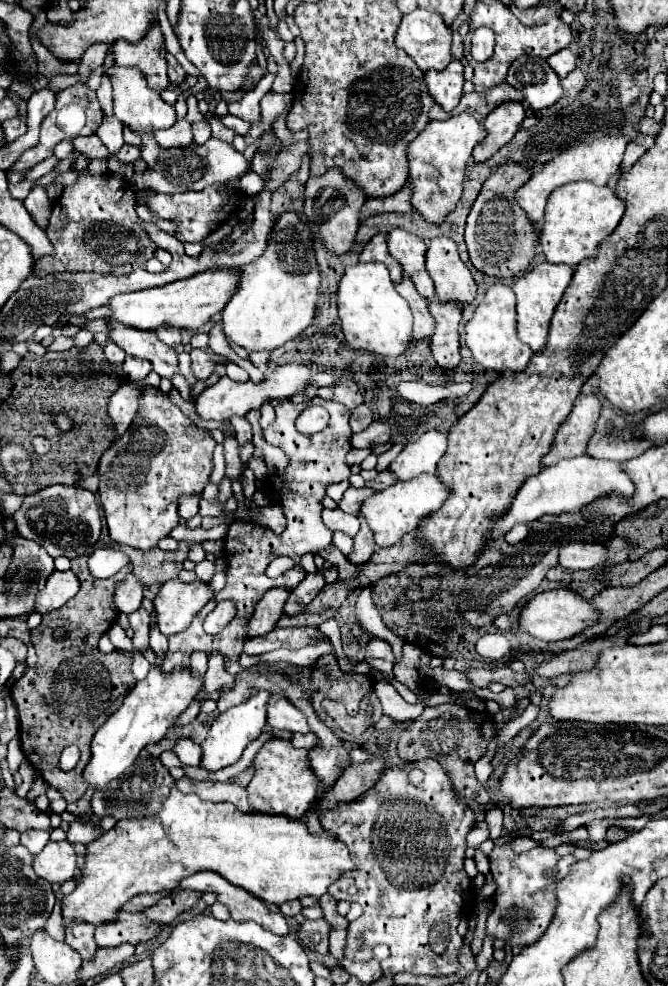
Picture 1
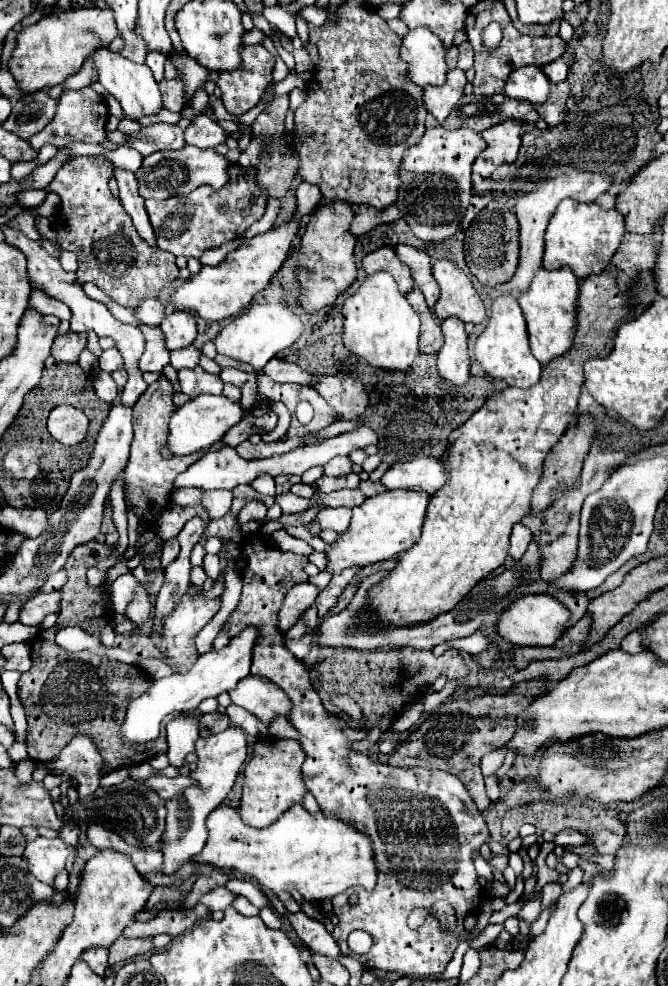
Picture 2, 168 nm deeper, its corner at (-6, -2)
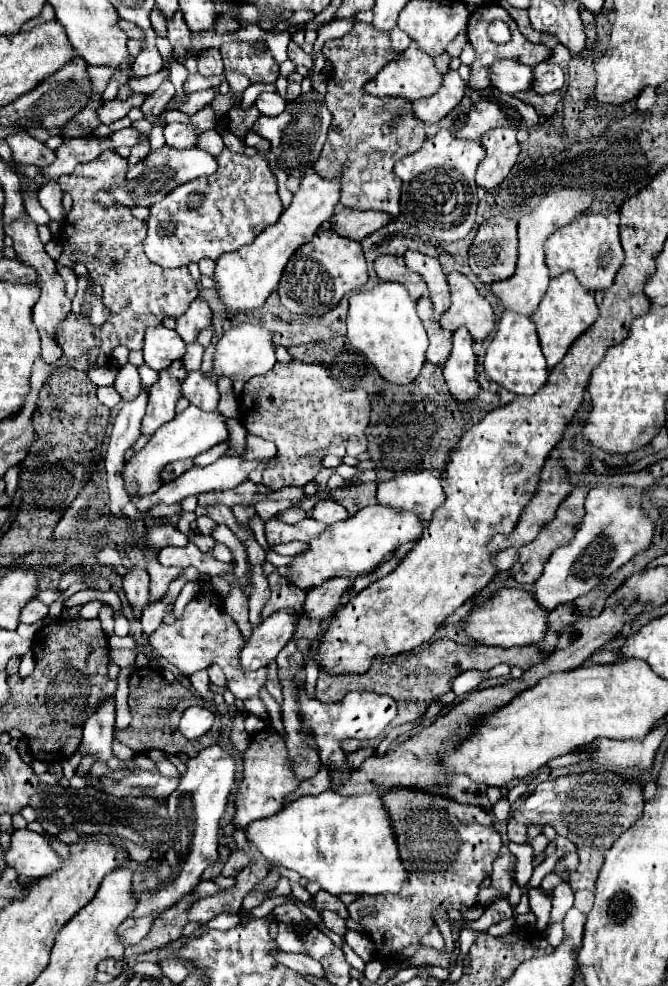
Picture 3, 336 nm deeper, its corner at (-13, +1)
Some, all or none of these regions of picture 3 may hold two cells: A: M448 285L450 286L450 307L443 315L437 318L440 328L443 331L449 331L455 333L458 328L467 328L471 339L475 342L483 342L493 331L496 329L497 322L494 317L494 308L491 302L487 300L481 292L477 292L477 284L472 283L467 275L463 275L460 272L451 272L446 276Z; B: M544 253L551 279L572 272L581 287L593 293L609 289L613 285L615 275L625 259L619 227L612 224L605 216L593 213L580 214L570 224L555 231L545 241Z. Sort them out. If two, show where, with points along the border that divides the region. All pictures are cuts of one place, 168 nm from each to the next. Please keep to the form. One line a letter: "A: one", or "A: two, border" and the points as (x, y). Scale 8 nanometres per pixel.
A: one
B: one

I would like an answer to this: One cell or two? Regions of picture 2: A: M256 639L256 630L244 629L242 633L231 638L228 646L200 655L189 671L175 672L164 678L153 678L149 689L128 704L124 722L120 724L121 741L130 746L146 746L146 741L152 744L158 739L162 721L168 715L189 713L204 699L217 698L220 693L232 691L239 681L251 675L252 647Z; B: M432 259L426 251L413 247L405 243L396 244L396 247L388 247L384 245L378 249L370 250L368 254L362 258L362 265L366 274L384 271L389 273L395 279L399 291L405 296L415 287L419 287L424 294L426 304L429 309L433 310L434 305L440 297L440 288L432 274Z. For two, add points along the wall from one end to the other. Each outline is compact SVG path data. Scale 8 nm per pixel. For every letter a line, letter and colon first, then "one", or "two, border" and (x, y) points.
A: one
B: two, border (393, 247), (395, 254), (409, 269), (412, 282), (415, 285)

